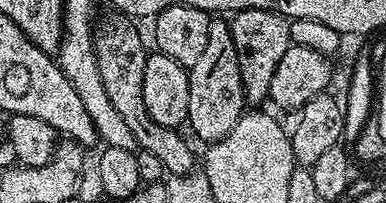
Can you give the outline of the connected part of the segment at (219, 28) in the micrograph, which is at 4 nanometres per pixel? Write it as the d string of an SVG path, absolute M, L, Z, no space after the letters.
M211 18L208 25L208 45L203 55L196 60L196 65L192 65L188 70L190 84L186 123L194 130L196 138L203 139L203 144L209 145L231 133L248 107L246 94L240 81L238 50L232 41L230 24L225 18Z

